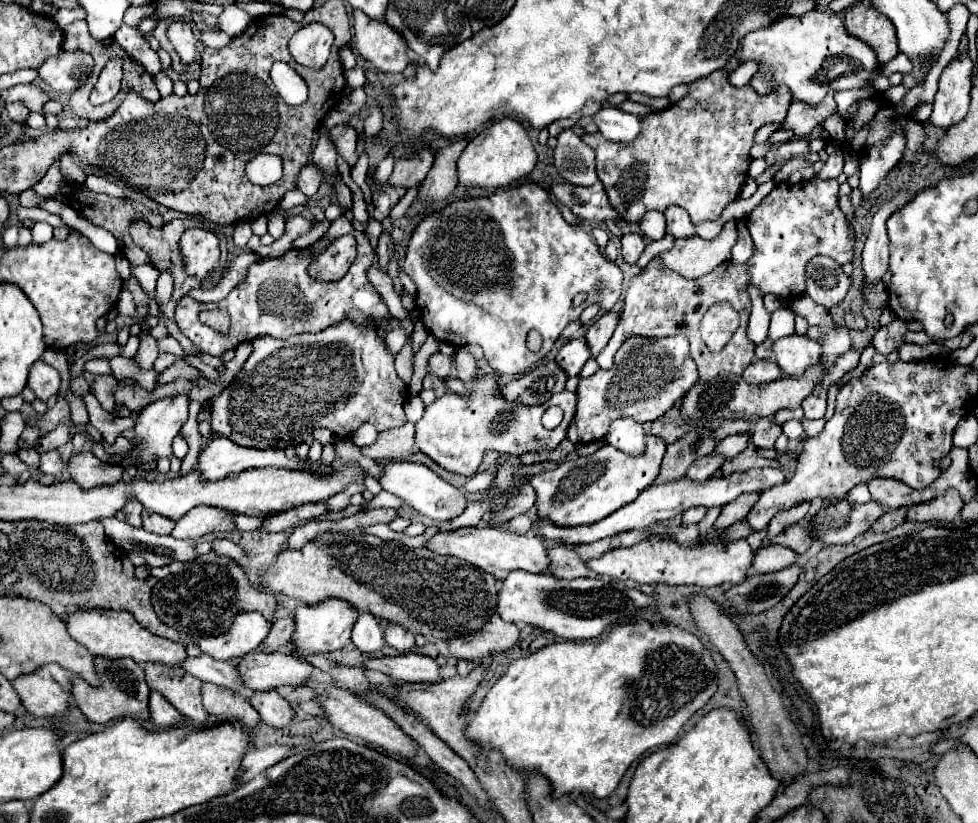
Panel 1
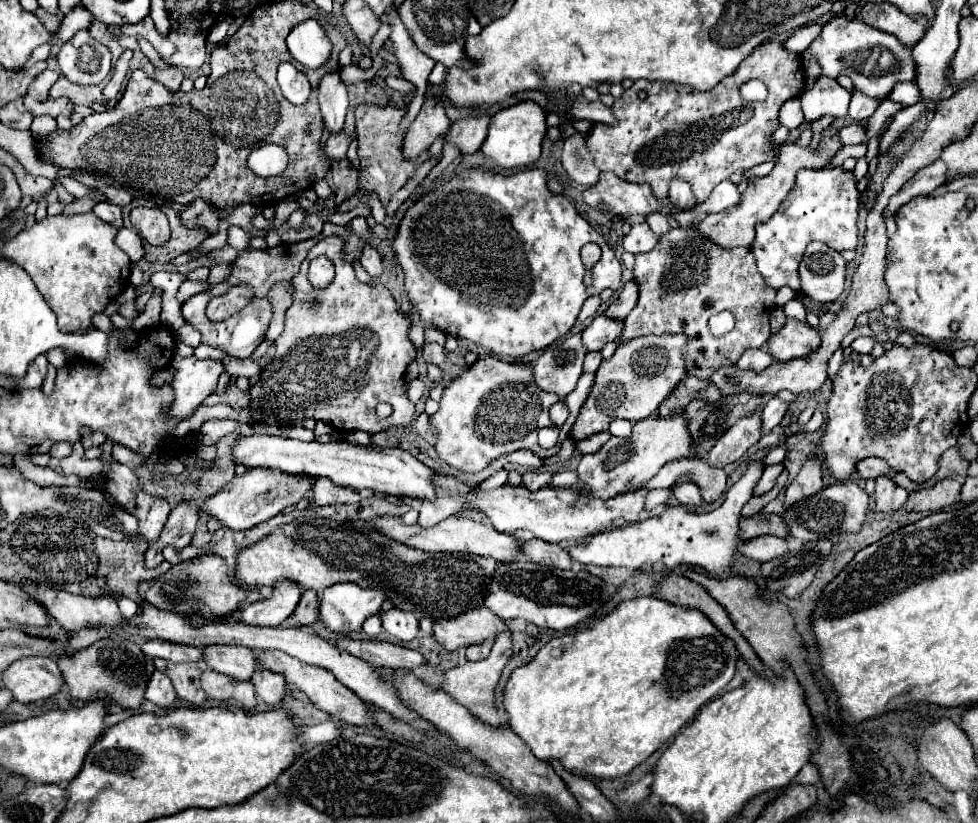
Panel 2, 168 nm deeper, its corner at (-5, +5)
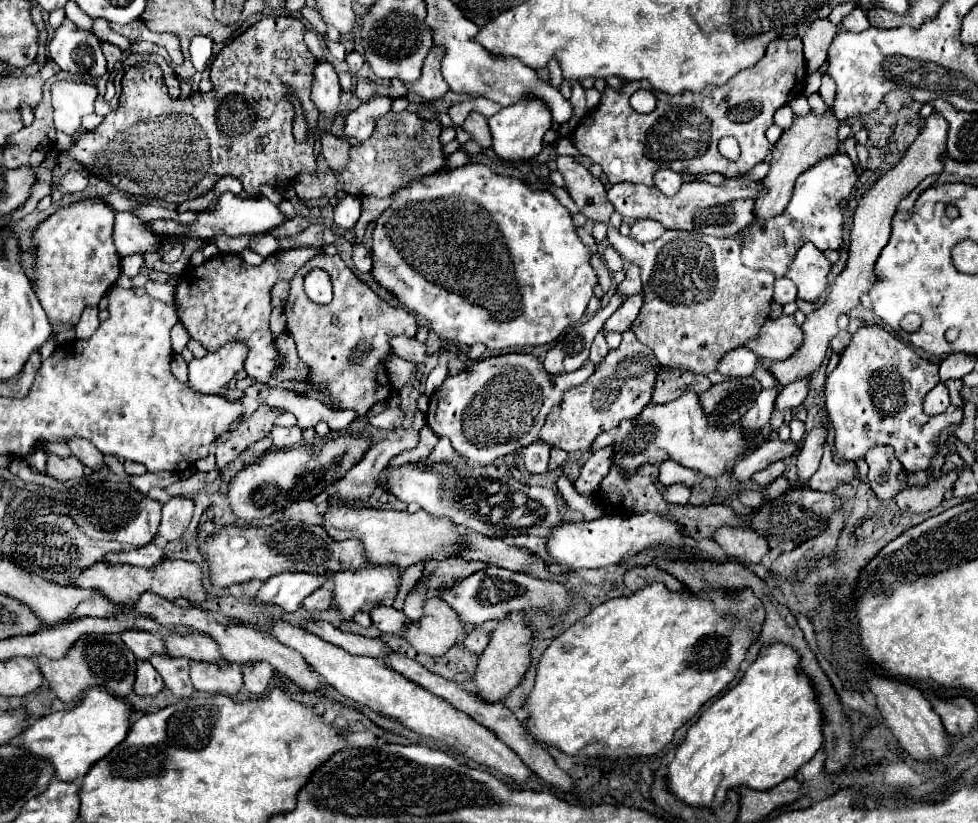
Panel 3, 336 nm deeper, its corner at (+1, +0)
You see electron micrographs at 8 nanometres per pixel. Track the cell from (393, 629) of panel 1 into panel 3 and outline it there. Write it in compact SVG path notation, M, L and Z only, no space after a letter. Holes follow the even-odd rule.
M377 606L371 610L371 620L375 624L375 628L379 628L385 634L395 634L395 636L403 636L403 632L407 630L409 618L395 610L393 606Z

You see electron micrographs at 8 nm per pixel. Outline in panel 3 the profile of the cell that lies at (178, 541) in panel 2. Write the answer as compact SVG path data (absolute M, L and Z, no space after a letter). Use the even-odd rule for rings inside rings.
M179 496L163 504L163 518L157 530L157 538L165 538L167 542L181 538L193 518L193 506L193 500Z

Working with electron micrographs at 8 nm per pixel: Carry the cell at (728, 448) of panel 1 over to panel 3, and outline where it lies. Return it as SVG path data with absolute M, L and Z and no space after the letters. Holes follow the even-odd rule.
M795 380L787 388L783 388L775 400L775 410L787 410L799 406L809 392L809 380Z

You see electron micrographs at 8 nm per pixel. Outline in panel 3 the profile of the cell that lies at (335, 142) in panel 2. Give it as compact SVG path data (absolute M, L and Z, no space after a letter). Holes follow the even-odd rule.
M373 98L367 104L361 104L345 118L343 138L357 138L367 140L375 128L375 120L391 110L391 98Z

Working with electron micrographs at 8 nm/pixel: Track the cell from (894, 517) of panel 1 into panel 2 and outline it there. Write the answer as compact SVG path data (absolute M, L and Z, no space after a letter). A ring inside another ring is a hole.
M879 475L875 479L877 489L875 489L875 507L877 511L897 511L905 505L907 491L899 487L891 477Z

